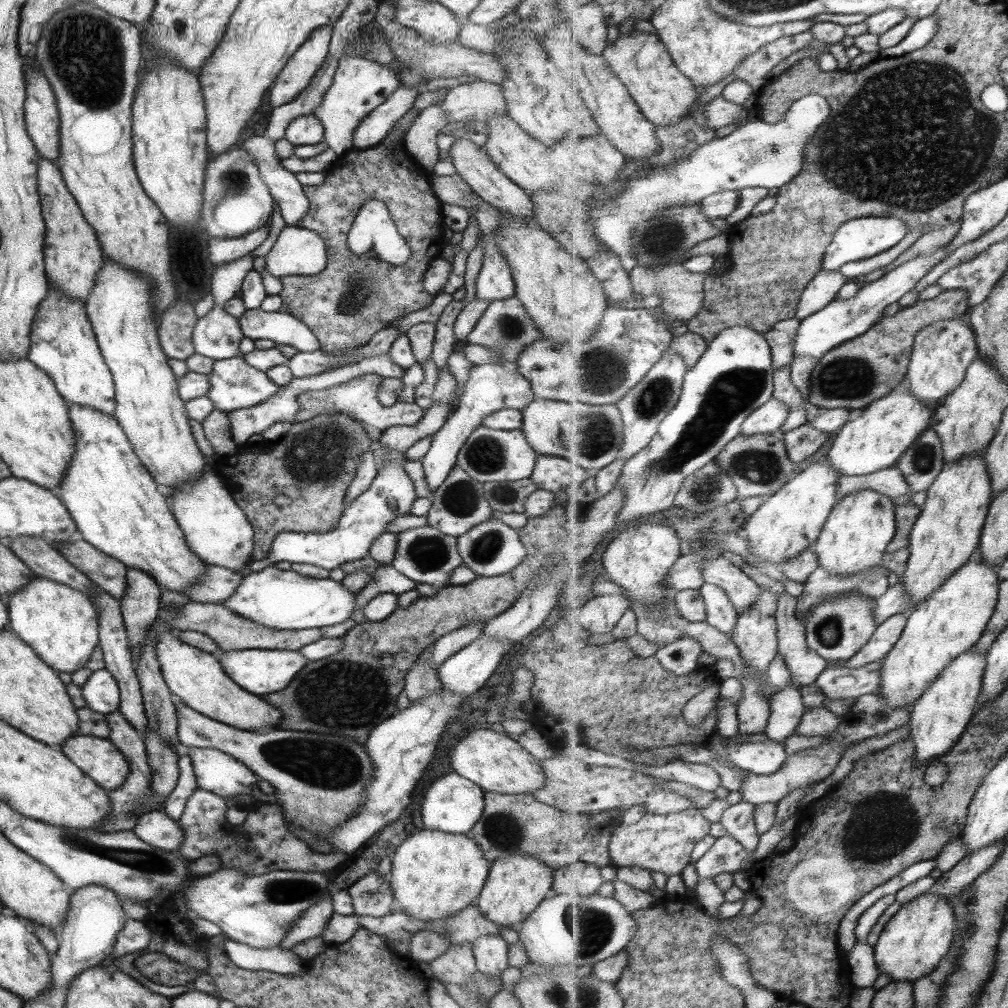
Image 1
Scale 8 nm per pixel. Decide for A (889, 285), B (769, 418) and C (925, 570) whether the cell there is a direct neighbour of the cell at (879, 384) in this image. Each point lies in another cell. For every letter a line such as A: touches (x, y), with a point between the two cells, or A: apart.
A: touches (853, 338)
B: apart
C: apart

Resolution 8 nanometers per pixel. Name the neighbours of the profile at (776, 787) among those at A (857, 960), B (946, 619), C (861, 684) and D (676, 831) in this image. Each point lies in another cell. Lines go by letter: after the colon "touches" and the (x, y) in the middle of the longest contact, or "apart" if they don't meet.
A: apart
B: touches (891, 705)
C: touches (867, 693)
D: apart

